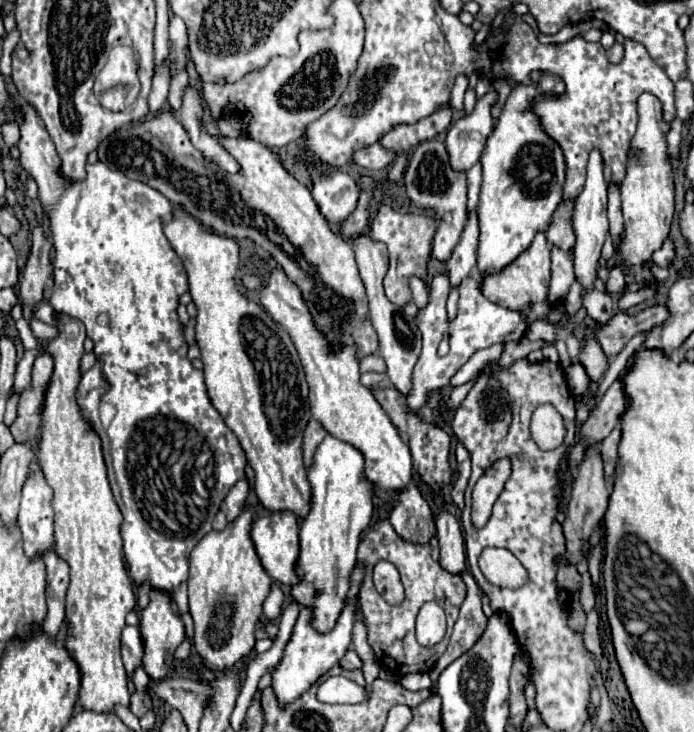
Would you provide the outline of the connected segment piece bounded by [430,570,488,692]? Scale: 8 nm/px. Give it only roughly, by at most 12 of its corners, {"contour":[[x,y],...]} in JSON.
{"contour":[[468,570],[466,600],[448,650],[430,672],[436,692],[440,672],[476,644],[486,622],[482,592]]}

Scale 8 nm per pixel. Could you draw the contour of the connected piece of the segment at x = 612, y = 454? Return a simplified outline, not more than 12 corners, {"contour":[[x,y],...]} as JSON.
{"contour":[[620,428],[600,444],[606,480],[614,474],[618,460]]}

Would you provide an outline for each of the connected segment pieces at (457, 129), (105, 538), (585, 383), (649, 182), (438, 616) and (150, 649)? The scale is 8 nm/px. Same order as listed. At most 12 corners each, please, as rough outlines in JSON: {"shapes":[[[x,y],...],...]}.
{"shapes":[[[498,92],[476,100],[472,114],[446,132],[452,166],[468,170],[480,160],[492,132]],[[60,316],[36,458],[70,566],[78,706],[130,706],[122,512],[76,404],[84,324]],[[580,362],[564,368],[574,396],[590,390],[590,376]],[[638,98],[638,130],[620,184],[626,238],[618,262],[642,266],[674,216],[662,102]],[[436,602],[420,608],[416,640],[436,646],[446,632],[444,610]],[[150,592],[142,610],[142,668],[150,680],[168,676],[184,624],[172,598]]]}

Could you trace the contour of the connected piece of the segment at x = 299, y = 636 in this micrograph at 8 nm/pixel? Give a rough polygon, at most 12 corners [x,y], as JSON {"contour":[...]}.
{"contour":[[362,568],[352,572],[346,606],[328,634],[302,610],[272,690],[280,708],[298,700],[342,660],[352,642]]}

